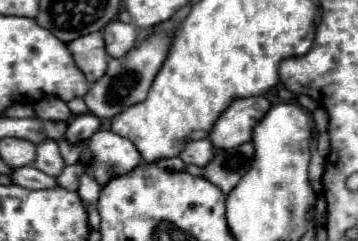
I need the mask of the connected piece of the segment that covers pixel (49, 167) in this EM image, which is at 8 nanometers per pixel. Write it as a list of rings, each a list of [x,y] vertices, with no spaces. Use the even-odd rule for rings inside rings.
[[[46,140],[42,144],[38,144],[38,156],[34,162],[34,168],[50,174],[50,176],[58,176],[64,170],[64,160],[60,156],[58,144],[54,140]]]

